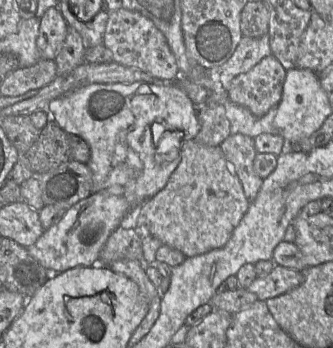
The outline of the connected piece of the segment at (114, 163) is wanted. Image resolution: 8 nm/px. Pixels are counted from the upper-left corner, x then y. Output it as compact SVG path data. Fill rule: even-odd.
M137 81L133 83L109 83L109 84L91 84L82 87L68 95L52 100L48 107L48 112L51 115L53 121L55 121L63 130L71 135L78 135L82 137L89 145L91 150L91 157L88 163L86 163L91 172L93 179L92 192L97 193L101 190L107 190L115 195L122 195L130 205L129 215L122 221L121 227L130 228L134 227L134 212L132 210L138 210L145 202L154 197L160 192L167 184L170 176L177 169L182 158L182 148L187 141L193 140L200 131L200 122L198 119L198 107L190 100L187 94L177 85L157 85L153 83L147 83L145 81ZM154 122L165 123L167 129L181 130L184 133L184 138L179 139L176 136L176 141L179 143L179 154L174 153L157 153L157 148L153 144L151 125Z

